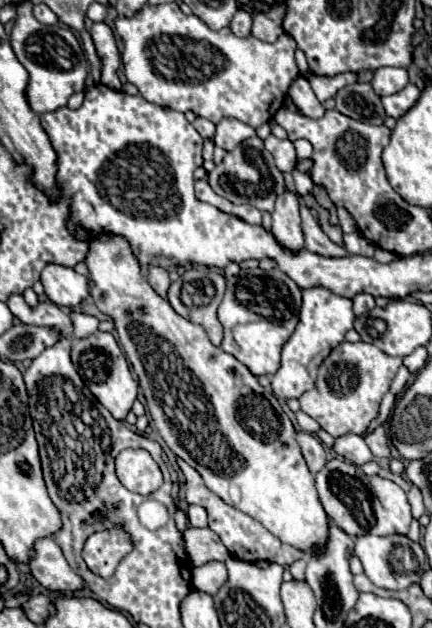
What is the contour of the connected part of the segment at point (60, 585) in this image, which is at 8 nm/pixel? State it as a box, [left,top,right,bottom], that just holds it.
[29,539,85,593]

